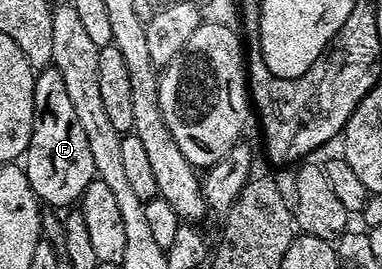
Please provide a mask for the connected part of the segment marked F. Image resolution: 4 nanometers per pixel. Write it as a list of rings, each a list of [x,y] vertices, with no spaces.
[[[48,66],[40,71],[34,84],[34,122],[29,147],[23,158],[23,169],[32,186],[33,194],[38,201],[48,207],[61,210],[63,206],[73,205],[84,194],[86,187],[96,177],[93,156],[85,131],[75,113],[72,101],[66,91],[65,81],[60,71],[54,66]]]

